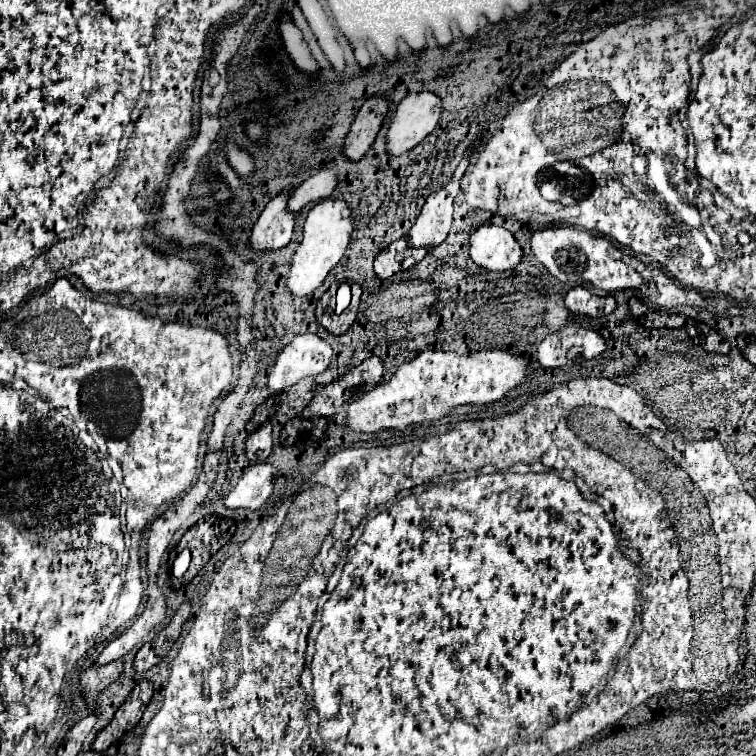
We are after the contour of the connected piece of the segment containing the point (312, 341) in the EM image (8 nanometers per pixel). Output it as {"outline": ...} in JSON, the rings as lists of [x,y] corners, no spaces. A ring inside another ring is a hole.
{"outline":[[[300,334],[278,354],[268,376],[270,392],[282,392],[306,376],[322,374],[332,360],[332,348],[318,334]]]}

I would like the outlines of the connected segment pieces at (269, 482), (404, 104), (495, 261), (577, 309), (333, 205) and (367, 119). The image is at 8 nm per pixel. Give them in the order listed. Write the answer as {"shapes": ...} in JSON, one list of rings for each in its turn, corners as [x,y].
{"shapes":[[[[268,462],[252,464],[238,480],[238,484],[230,490],[224,504],[228,508],[248,508],[248,510],[260,508],[272,494],[276,476],[278,476],[276,466]]],[[[432,92],[408,94],[396,108],[388,130],[388,152],[398,156],[420,144],[438,124],[442,100]]],[[[480,226],[470,236],[470,258],[486,270],[514,270],[520,264],[522,254],[518,240],[500,226]]],[[[574,286],[566,294],[566,308],[574,314],[588,314],[592,318],[598,318],[608,316],[616,308],[616,300],[612,296],[596,296],[584,286]]],[[[328,198],[328,200],[318,202],[308,212],[308,218],[304,222],[304,238],[292,258],[292,268],[290,268],[290,276],[286,282],[286,286],[292,294],[306,296],[324,282],[328,272],[340,262],[340,258],[352,238],[354,224],[356,224],[356,216],[352,214],[352,208],[344,200]]],[[[370,96],[364,100],[356,114],[356,120],[346,136],[346,156],[350,160],[360,160],[372,146],[382,122],[388,114],[388,96]]]]}

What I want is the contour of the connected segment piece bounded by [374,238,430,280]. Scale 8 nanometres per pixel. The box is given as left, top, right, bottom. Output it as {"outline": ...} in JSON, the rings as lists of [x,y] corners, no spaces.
{"outline":[[[400,238],[396,242],[392,242],[388,248],[384,248],[376,260],[374,260],[374,270],[376,270],[376,276],[386,280],[390,276],[394,276],[396,272],[402,270],[402,260],[408,258],[408,256],[414,256],[416,260],[422,260],[430,250],[426,248],[412,248],[408,246],[408,240],[406,238]]]}

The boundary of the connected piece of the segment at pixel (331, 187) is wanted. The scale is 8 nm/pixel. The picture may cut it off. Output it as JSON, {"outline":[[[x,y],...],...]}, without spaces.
{"outline":[[[322,168],[308,180],[304,180],[288,200],[288,210],[300,212],[306,204],[312,200],[322,200],[328,198],[338,186],[338,174],[334,168]]]}

